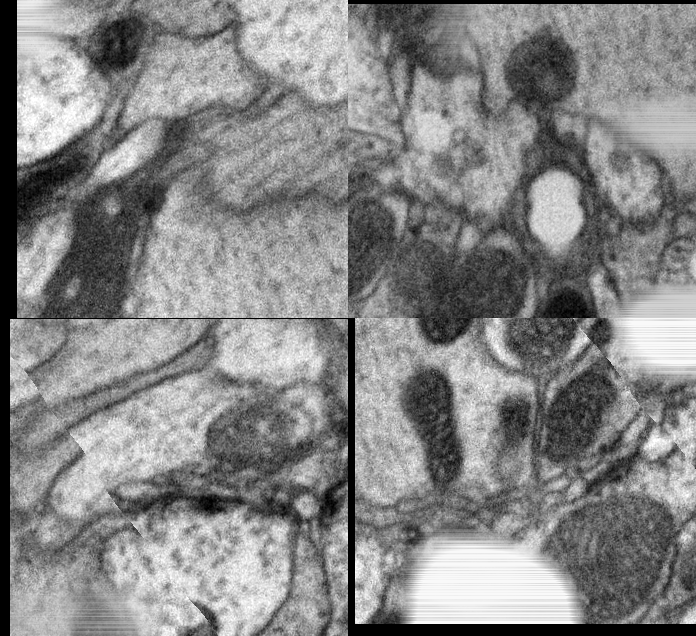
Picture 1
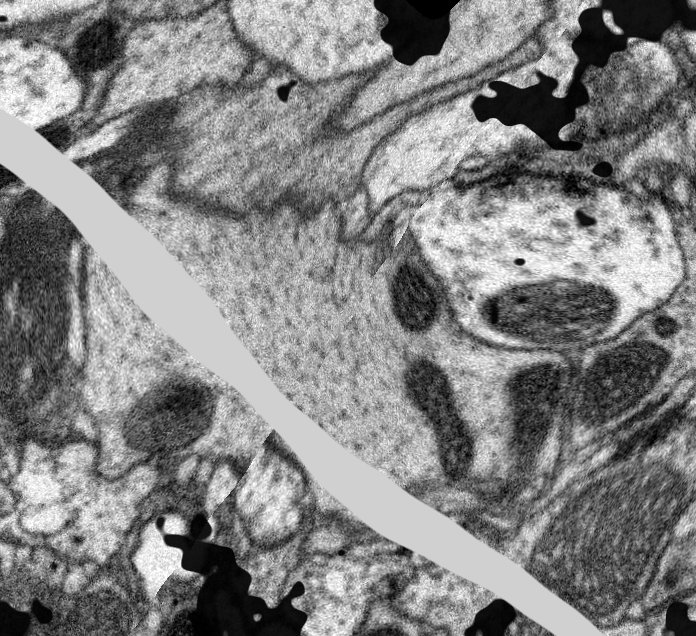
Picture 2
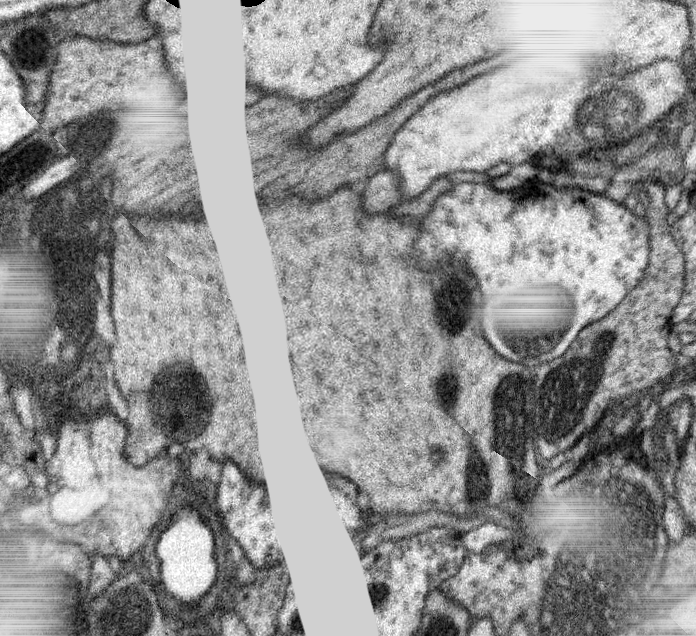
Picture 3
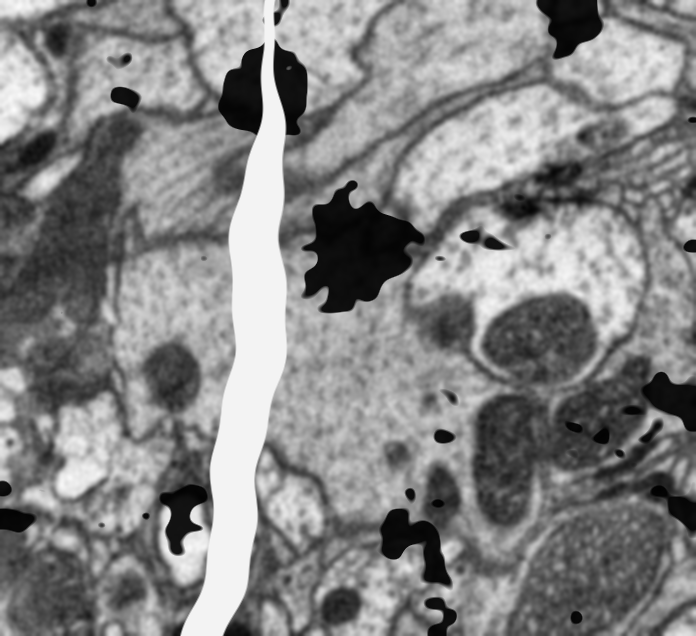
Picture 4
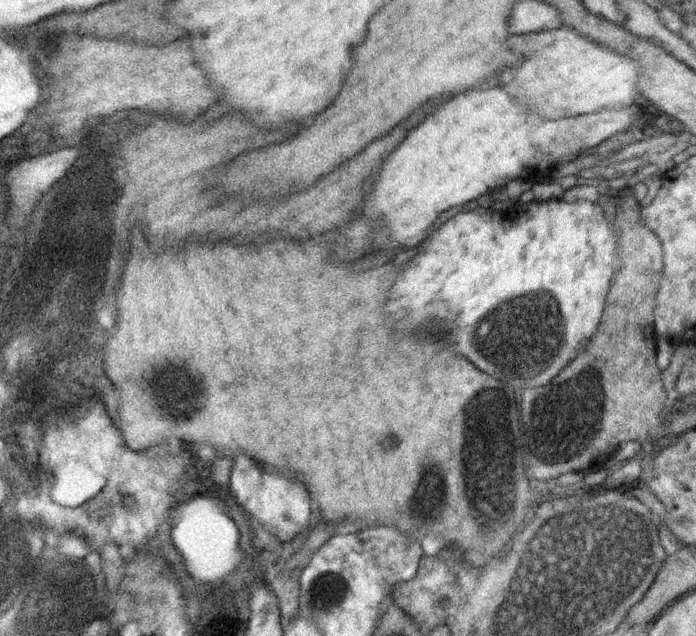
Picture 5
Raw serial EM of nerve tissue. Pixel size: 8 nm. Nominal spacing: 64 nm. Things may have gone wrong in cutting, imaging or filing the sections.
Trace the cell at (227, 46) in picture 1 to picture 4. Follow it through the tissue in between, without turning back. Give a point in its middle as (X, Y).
(116, 74)

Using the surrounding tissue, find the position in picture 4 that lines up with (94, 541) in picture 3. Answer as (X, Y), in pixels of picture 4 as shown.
(94, 516)

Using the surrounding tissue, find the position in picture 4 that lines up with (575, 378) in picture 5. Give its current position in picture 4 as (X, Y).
(616, 377)

